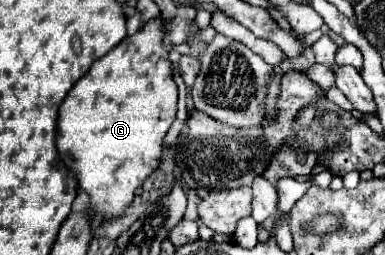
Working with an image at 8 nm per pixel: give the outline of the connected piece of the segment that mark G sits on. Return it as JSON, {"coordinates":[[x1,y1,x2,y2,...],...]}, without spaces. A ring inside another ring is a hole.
{"coordinates":[[157,16,153,18,153,22,145,22,145,26,141,30,137,30,135,34,131,34,125,40,119,42,119,46,115,46,113,50,109,50,109,54,105,54,103,58,97,58,97,62,93,62,93,66,89,68,89,74,83,74,81,80,77,80,73,84,73,88,69,90,69,94,65,96,61,108,59,108,59,122,57,122,57,150,59,150,59,156,61,160,65,162,65,166,69,170,75,172,77,180,79,180,79,188,83,188,89,198,91,198,91,216,95,218,97,214,103,216,103,218,117,218,123,214,125,206,135,198,137,190,141,188,143,180,159,166,159,158,161,158,161,144,163,144,163,138,169,130,169,126,173,124,175,120,175,112,177,112,177,84,173,80,173,66,171,66,171,60,169,60,169,50,165,48,165,18]]}

